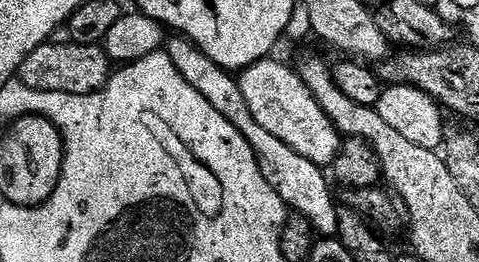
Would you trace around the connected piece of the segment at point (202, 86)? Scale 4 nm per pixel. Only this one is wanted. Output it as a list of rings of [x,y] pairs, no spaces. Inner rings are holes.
[[[181,36],[171,37],[168,53],[180,76],[184,76],[184,80],[192,84],[192,88],[196,88],[196,92],[200,92],[200,96],[204,96],[204,100],[208,100],[208,104],[212,104],[212,108],[216,108],[216,112],[220,112],[220,116],[224,116],[224,120],[233,124],[248,140],[252,152],[258,157],[260,172],[264,172],[264,180],[272,184],[276,196],[280,196],[280,200],[284,200],[293,213],[304,215],[312,224],[315,235],[322,238],[335,237],[338,233],[338,206],[336,201],[334,202],[333,192],[330,191],[331,183],[328,178],[326,183],[326,178],[322,175],[325,174],[323,167],[312,164],[312,160],[304,160],[304,156],[292,152],[292,148],[288,148],[284,140],[260,128],[248,108],[248,100],[244,100],[244,92],[240,92],[238,78],[231,71],[216,64],[193,42]]]

